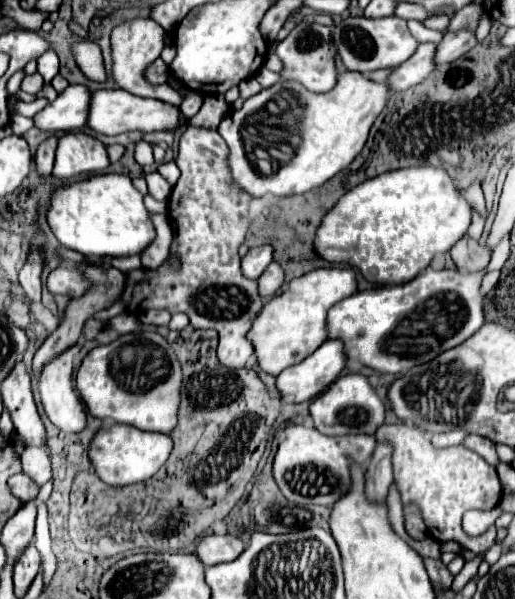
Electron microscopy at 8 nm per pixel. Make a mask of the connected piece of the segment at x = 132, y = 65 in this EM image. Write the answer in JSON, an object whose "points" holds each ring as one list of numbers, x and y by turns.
{"points":[[137,18,137,20,129,20,119,24,117,28,113,28,111,32,111,56,113,56,113,80,119,88,135,94,135,96,143,96,143,98,157,98,161,102,167,102,171,106,179,106,181,104,181,96,171,88,171,86,157,86,145,80,143,72,147,70,147,66,151,62,155,62,163,50,163,36,165,30,151,18]]}

